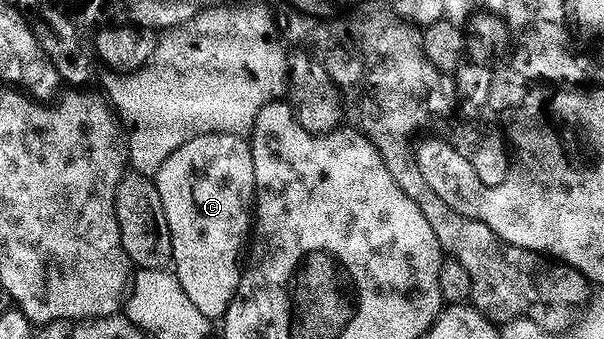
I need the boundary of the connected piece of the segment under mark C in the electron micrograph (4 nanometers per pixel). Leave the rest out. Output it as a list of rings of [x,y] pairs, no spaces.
[[[238,134],[194,136],[162,160],[154,181],[170,224],[171,269],[178,284],[202,316],[223,319],[240,283],[242,255],[254,221],[256,181],[249,139]]]

